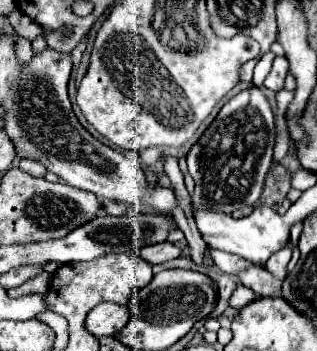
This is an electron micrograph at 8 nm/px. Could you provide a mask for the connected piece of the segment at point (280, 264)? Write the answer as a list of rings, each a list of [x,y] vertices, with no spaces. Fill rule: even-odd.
[[[288,241],[288,243],[282,247],[282,251],[278,249],[276,253],[270,255],[266,269],[268,269],[272,275],[276,275],[276,277],[286,277],[286,265],[288,265],[290,257],[292,257],[292,243]]]

